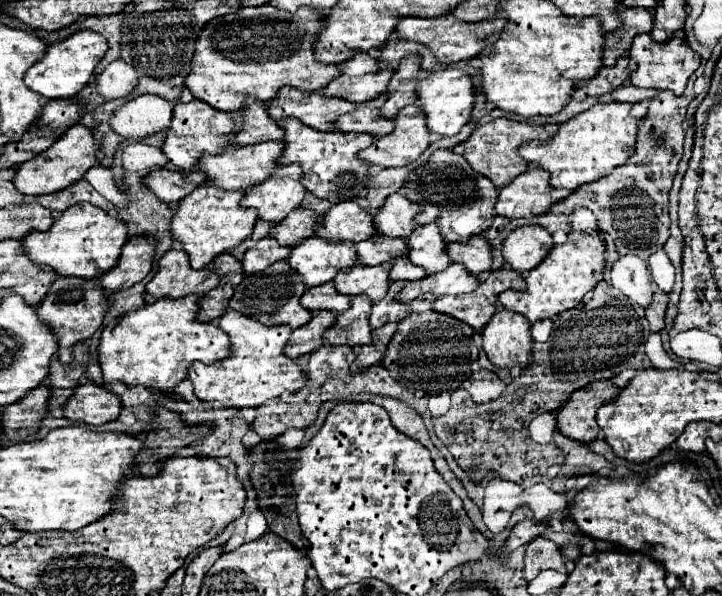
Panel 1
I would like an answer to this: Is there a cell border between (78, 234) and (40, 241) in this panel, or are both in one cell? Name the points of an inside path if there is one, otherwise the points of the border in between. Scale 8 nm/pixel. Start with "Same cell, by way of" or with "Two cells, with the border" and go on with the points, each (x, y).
Same cell, by way of (58, 235)

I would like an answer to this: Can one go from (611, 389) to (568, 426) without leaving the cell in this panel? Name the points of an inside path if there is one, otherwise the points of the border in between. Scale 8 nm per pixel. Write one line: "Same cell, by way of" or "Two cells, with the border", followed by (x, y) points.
Same cell, by way of (573, 420), (570, 428)

